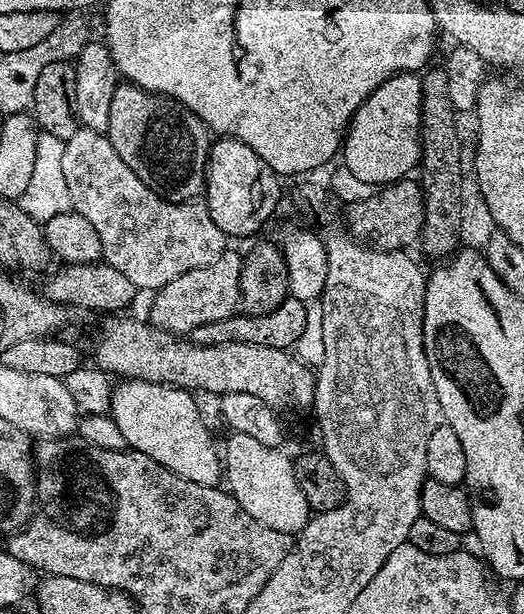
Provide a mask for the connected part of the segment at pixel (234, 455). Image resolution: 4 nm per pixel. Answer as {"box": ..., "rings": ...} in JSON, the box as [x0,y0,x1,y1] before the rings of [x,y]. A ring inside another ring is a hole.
{"box":[222,432,310,533],"rings":[[[232,432],[229,437],[222,444],[222,476],[238,506],[242,506],[250,518],[258,518],[262,526],[270,526],[270,530],[300,533],[308,525],[310,509],[294,474],[293,457],[288,457],[280,448],[262,446],[262,442],[250,438],[250,434]]]}

